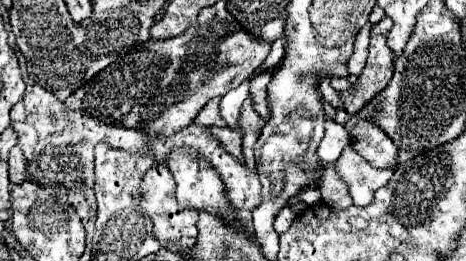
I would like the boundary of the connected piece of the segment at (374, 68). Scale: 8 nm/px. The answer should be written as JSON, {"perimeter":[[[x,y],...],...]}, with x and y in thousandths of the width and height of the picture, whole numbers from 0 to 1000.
{"perimeter":[[[822,65],[796,111],[796,165],[792,165],[792,218],[783,264],[766,295],[766,310],[745,349],[727,349],[736,387],[732,418],[719,418],[723,471],[740,471],[749,441],[762,441],[800,364],[809,364],[843,287],[843,195],[830,180],[830,134],[843,103],[835,65]]]}

